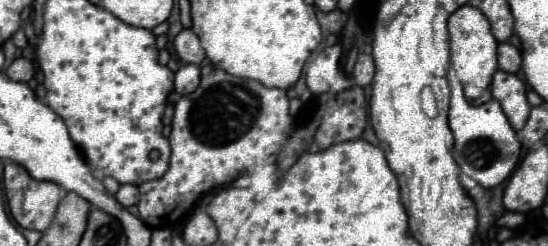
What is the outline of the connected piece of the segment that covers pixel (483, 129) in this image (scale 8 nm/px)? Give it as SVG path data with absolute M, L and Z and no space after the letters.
M456 78L450 80L450 90L452 96L450 96L448 124L454 134L454 148L452 148L454 160L462 174L474 178L484 188L494 188L502 184L520 162L520 148L522 148L520 140L496 100L488 100L488 104L482 106L472 106L466 100L462 86Z

